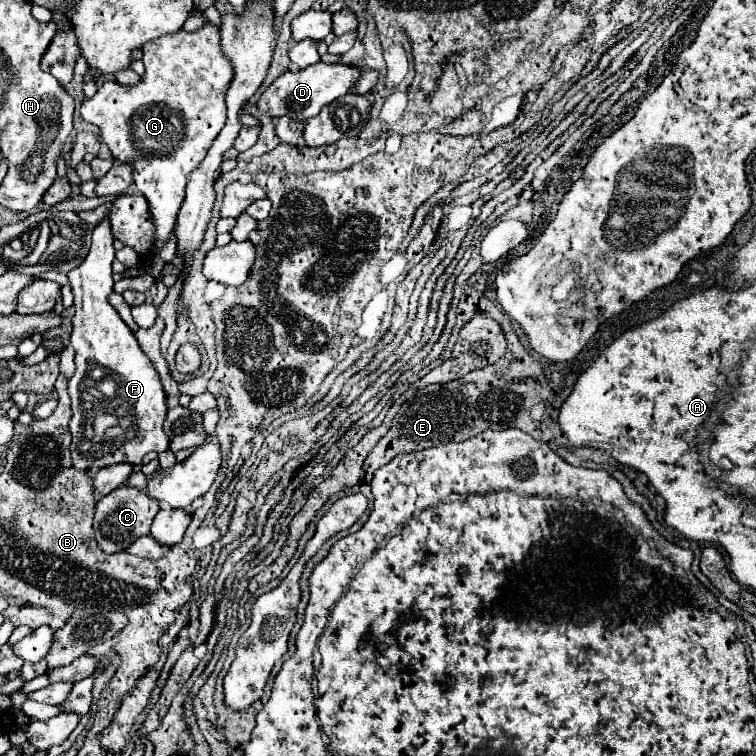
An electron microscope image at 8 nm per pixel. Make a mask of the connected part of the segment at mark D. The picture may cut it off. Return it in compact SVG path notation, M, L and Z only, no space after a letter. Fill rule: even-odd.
M324 62L308 66L306 70L286 72L282 76L278 76L278 80L274 80L264 90L264 94L258 100L258 108L268 112L274 118L290 116L294 120L308 120L308 118L316 116L318 110L322 110L324 106L334 102L338 96L344 96L344 94L352 92L352 88L360 80L360 76L362 76L362 70L356 68L356 66L324 64Z

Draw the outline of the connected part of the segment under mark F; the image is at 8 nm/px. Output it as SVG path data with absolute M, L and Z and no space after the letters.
M106 218L92 232L92 248L86 260L68 272L76 308L70 336L70 344L76 350L76 372L68 382L74 412L70 420L70 450L78 470L104 468L118 462L140 464L144 454L170 448L170 438L162 428L168 406L160 376L140 350L132 330L108 302L108 296L114 292L112 242L114 236Z

